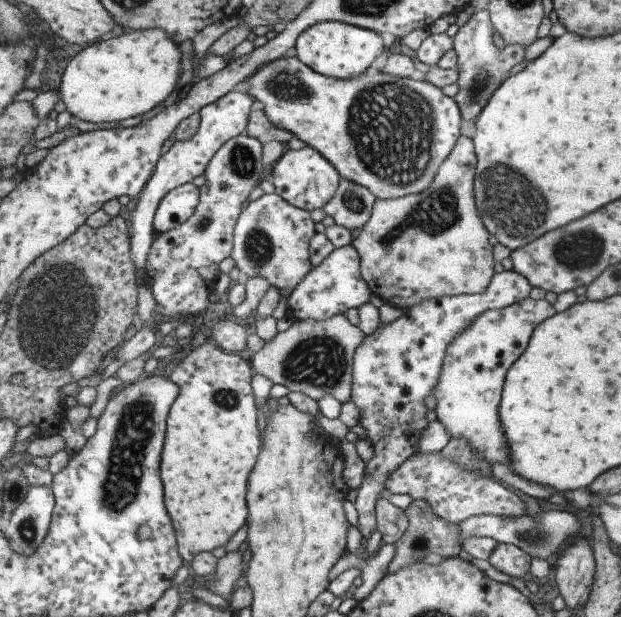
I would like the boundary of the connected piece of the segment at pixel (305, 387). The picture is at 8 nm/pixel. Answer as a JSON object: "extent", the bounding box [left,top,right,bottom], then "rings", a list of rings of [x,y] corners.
{"extent":[251,315,366,403],"rings":[[[337,315],[324,321],[294,319],[291,328],[280,331],[251,358],[258,373],[284,385],[289,392],[303,393],[316,401],[331,396],[346,403],[352,400],[354,391],[354,356],[366,336],[347,315]]]}

